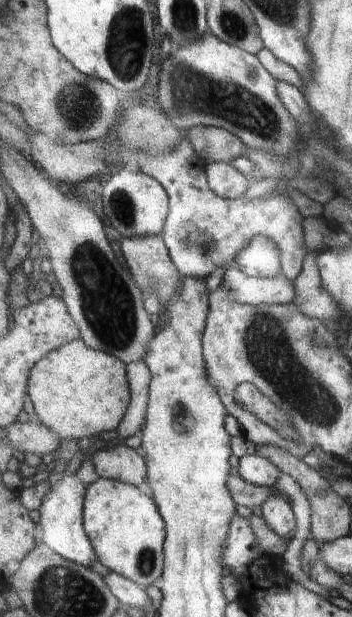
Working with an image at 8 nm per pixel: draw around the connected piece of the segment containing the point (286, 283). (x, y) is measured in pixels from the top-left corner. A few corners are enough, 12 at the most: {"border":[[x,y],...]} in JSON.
{"border":[[239,266],[222,286],[241,304],[288,305],[297,298],[288,276],[255,278]]}

